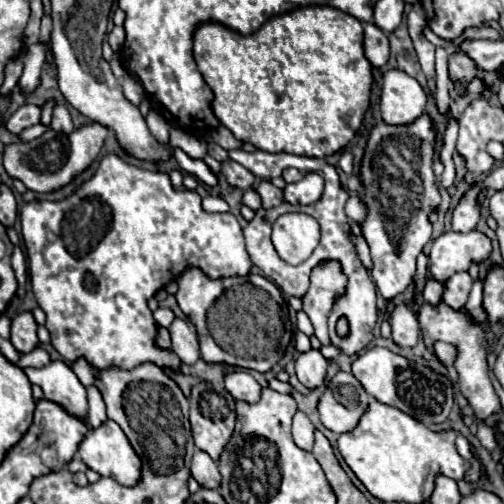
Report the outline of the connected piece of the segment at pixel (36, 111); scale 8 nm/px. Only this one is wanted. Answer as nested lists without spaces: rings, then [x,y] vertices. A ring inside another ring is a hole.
[[[27,103],[27,105],[19,107],[19,109],[9,117],[7,129],[9,129],[11,133],[21,133],[23,129],[33,127],[33,125],[39,123],[39,121],[41,121],[41,107]]]

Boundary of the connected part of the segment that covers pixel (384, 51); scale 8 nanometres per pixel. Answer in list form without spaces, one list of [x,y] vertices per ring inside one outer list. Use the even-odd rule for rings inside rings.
[[[365,23],[365,29],[363,29],[363,49],[365,49],[367,61],[373,67],[383,67],[387,63],[387,59],[389,59],[389,39],[373,23]]]

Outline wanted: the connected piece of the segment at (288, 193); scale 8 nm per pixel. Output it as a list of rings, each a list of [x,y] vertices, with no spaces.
[[[315,171],[307,173],[301,181],[289,183],[285,189],[285,201],[291,205],[311,205],[323,193],[323,177]]]

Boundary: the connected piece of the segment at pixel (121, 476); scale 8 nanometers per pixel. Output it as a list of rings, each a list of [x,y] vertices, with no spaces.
[[[105,421],[99,429],[91,429],[83,441],[79,443],[79,449],[77,449],[77,455],[83,459],[83,463],[97,471],[101,477],[113,477],[117,483],[121,485],[135,485],[137,479],[139,479],[139,473],[141,473],[141,461],[139,457],[135,455],[133,447],[129,445],[125,433],[121,431],[121,427],[115,423],[115,421]]]

